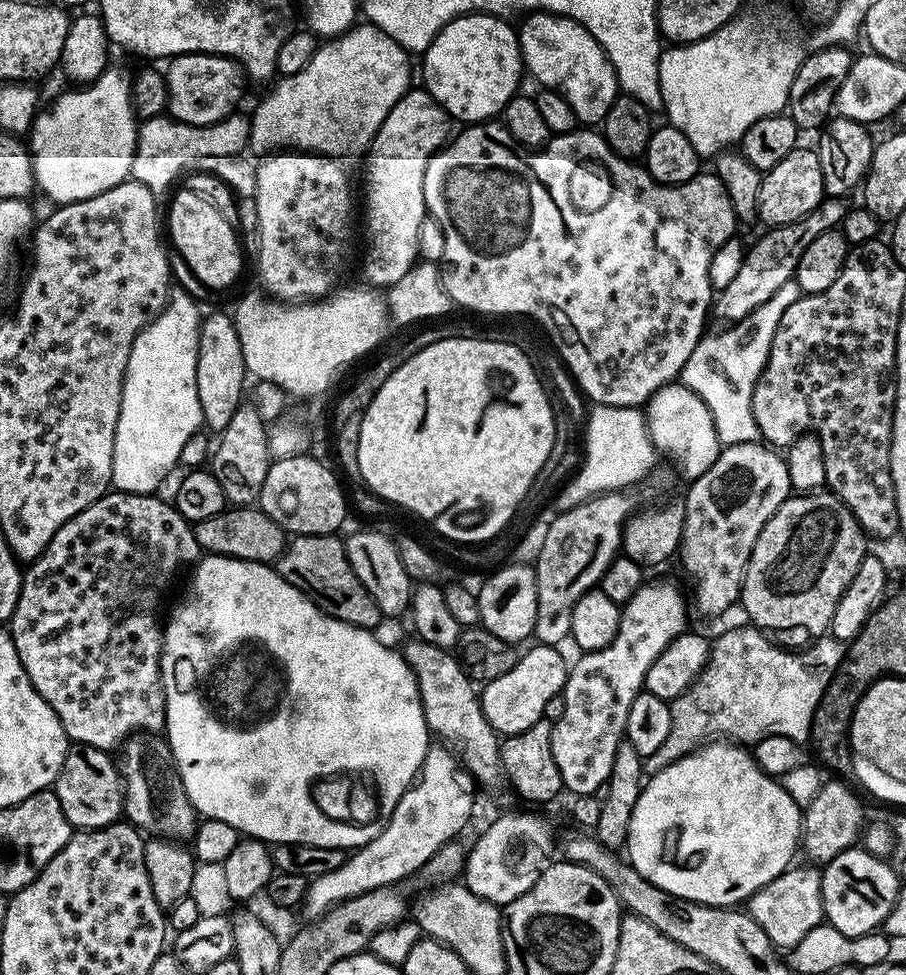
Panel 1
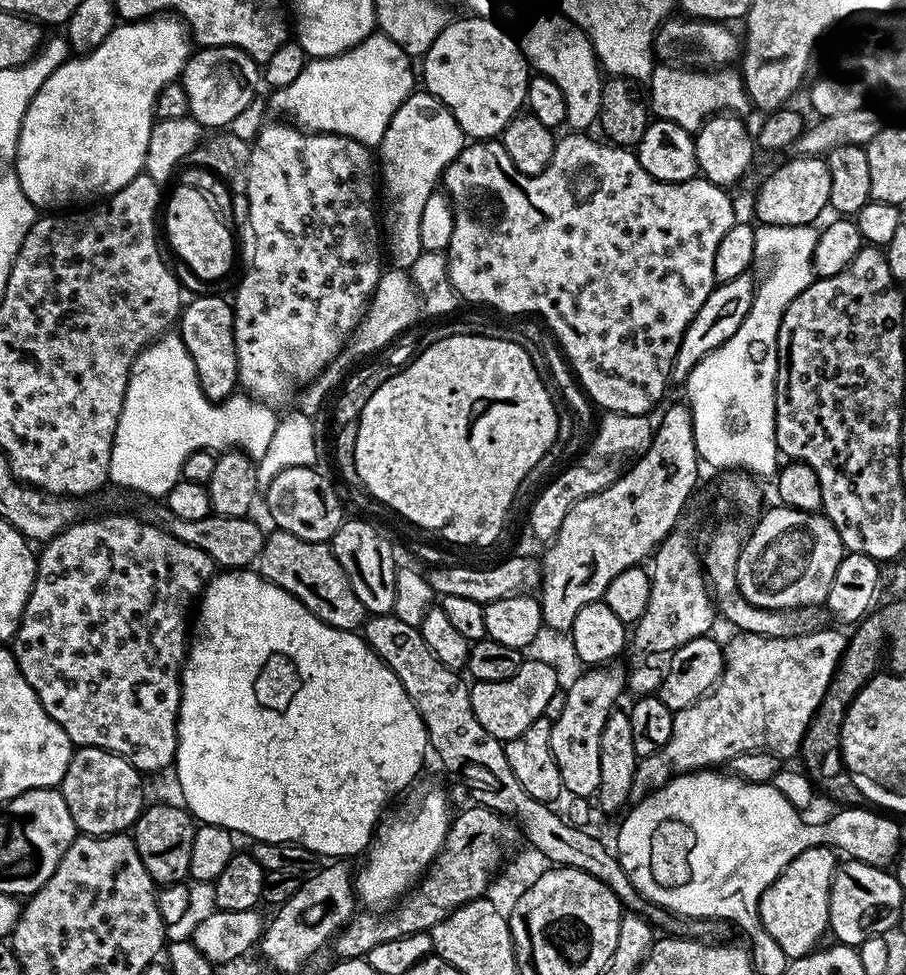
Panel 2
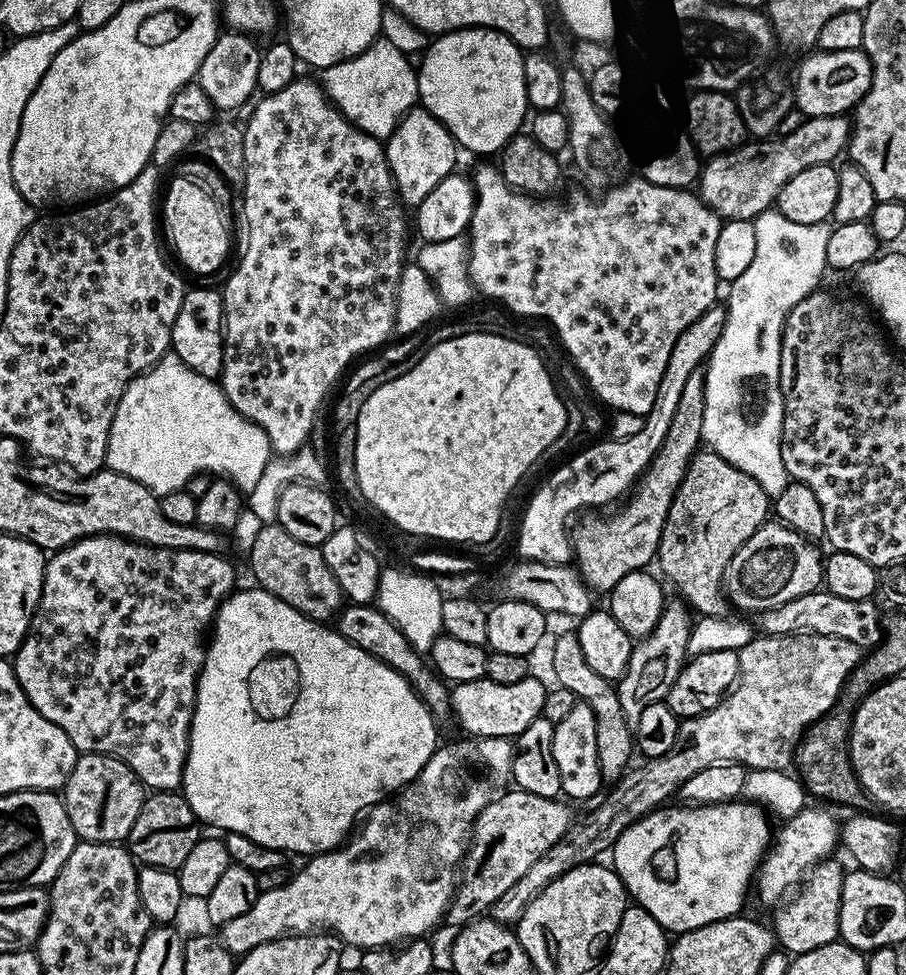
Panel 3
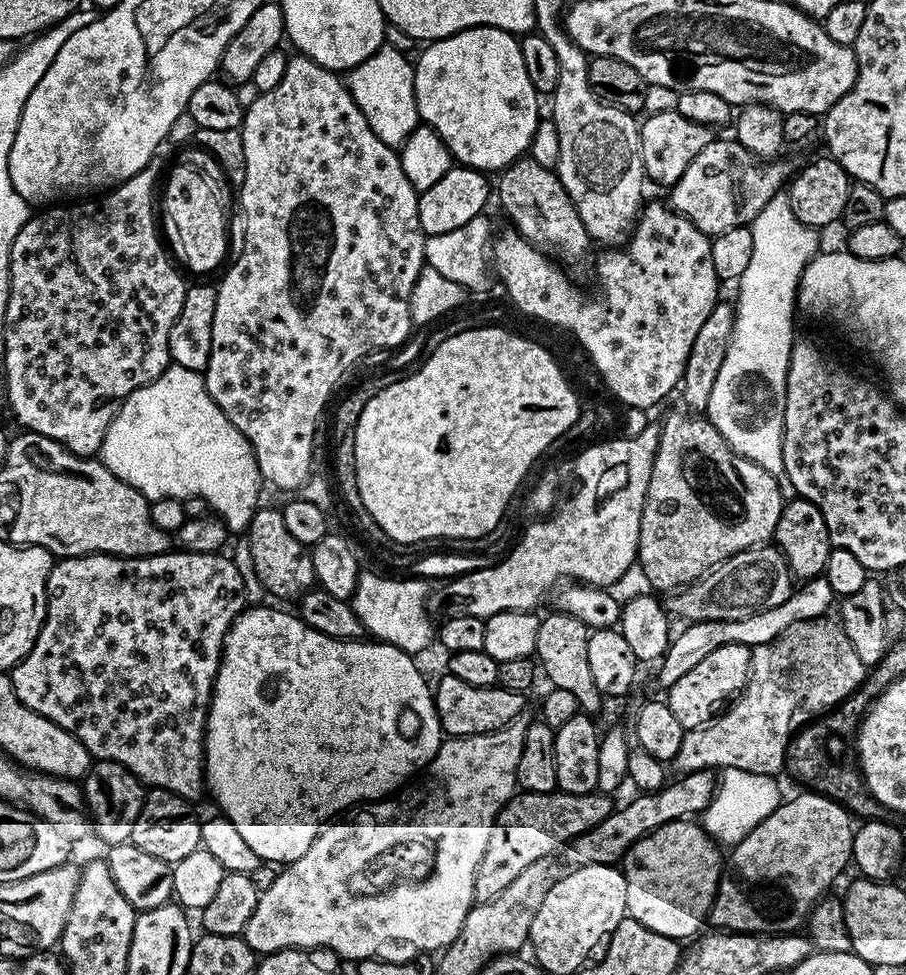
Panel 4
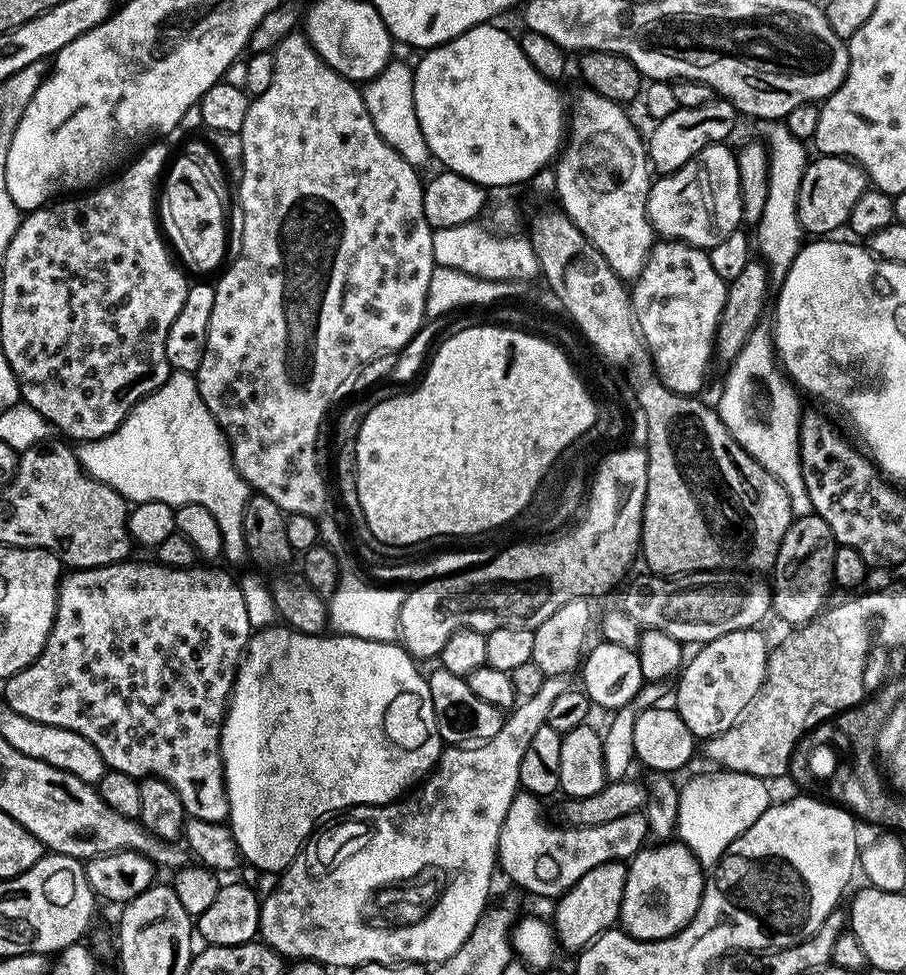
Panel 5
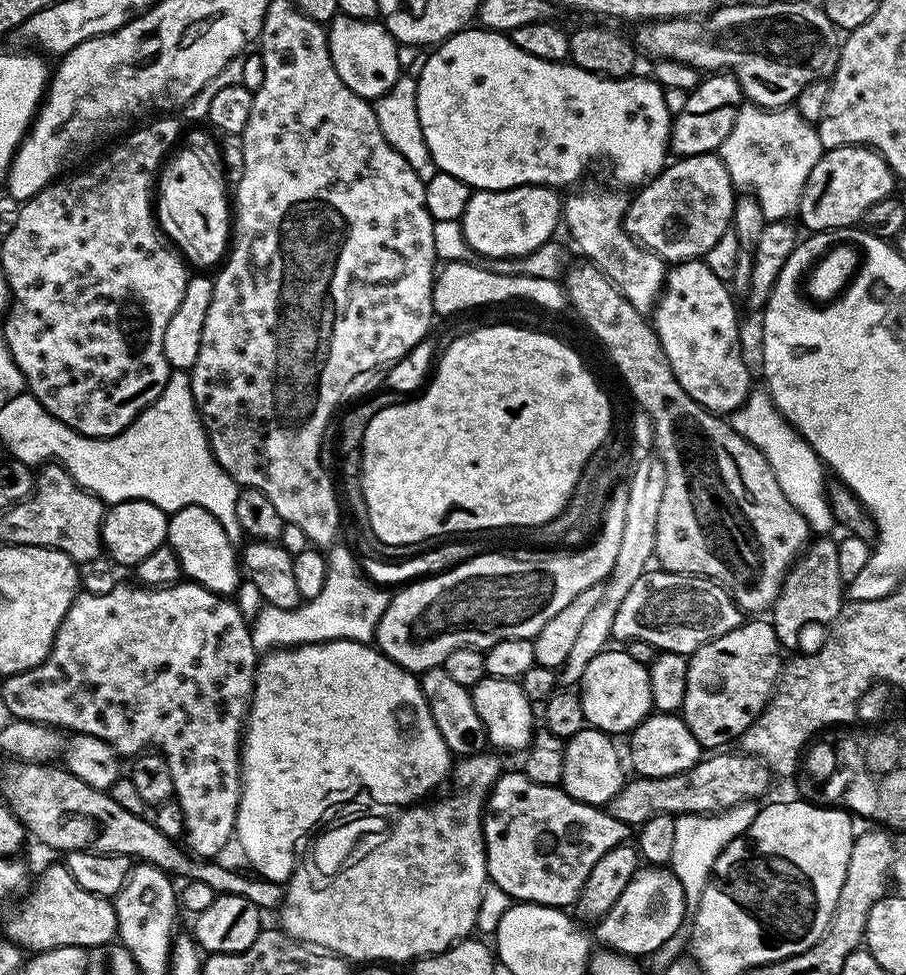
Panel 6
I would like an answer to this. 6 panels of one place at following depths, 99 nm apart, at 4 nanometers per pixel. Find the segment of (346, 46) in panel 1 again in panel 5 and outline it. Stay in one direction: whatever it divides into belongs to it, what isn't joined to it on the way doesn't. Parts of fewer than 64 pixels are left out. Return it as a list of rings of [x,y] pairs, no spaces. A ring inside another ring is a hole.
[[[390,62],[382,71],[363,85],[362,91],[366,110],[374,122],[374,130],[393,148],[406,162],[417,169],[423,169],[423,164],[430,160],[426,146],[426,138],[422,134],[422,126],[418,122],[418,114],[414,110],[414,78],[413,69],[404,64]]]

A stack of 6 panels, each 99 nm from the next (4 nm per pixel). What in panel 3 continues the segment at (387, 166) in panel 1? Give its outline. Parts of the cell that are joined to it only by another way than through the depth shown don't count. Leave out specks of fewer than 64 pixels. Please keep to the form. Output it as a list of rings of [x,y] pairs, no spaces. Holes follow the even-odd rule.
[[[417,106],[411,108],[401,118],[400,125],[393,130],[391,136],[386,141],[386,151],[388,154],[388,165],[392,171],[392,180],[396,184],[397,197],[405,205],[415,206],[422,202],[422,198],[426,198],[426,194],[430,194],[430,190],[434,190],[434,186],[438,186],[438,182],[442,182],[442,178],[453,175],[455,168],[452,167],[456,164],[458,145],[446,130],[446,126],[442,122],[438,122],[438,118],[434,118],[422,106]]]

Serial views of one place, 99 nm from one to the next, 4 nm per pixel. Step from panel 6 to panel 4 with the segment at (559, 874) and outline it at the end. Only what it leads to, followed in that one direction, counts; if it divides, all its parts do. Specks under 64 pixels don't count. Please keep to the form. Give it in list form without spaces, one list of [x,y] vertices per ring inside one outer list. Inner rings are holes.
[[[711,768],[698,770],[697,772],[683,773],[673,782],[665,783],[658,792],[645,792],[636,794],[625,808],[617,807],[594,830],[579,836],[563,849],[562,857],[568,866],[581,868],[587,864],[611,864],[623,861],[624,855],[636,845],[643,836],[648,836],[654,830],[666,826],[675,820],[686,820],[699,817],[710,806],[710,802],[716,797],[716,785],[718,776]]]

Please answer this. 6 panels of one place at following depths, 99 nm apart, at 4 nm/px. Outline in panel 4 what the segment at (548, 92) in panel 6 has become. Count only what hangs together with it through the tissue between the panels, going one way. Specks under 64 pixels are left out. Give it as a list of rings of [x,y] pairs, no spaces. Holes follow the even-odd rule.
[[[467,28],[453,36],[447,36],[441,40],[433,40],[425,48],[428,49],[420,57],[415,57],[414,60],[414,94],[416,95],[416,105],[420,111],[421,121],[427,127],[432,128],[438,134],[438,138],[442,138],[442,142],[452,152],[453,161],[459,162],[463,167],[478,168],[485,174],[492,174],[492,171],[495,173],[497,170],[503,170],[509,164],[521,159],[529,151],[532,140],[537,139],[538,136],[536,127],[540,124],[541,97],[534,90],[530,78],[526,75],[526,65],[522,63],[520,40],[513,33],[503,32],[497,28]]]

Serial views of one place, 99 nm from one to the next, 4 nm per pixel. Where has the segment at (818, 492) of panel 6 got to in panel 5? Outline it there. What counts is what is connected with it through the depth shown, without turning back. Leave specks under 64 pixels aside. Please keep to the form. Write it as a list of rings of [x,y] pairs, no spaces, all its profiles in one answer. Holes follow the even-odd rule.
[[[764,326],[756,327],[746,338],[746,346],[738,358],[727,365],[728,377],[720,392],[718,411],[726,430],[753,456],[786,490],[793,517],[811,516],[813,508],[807,493],[800,463],[799,432],[802,427],[801,397],[787,379],[776,359],[774,336]]]

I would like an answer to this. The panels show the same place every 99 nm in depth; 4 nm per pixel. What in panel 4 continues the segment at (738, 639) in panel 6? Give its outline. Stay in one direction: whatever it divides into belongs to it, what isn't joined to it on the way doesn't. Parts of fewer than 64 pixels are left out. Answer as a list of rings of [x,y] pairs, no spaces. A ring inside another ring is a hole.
[[[726,645],[713,650],[698,666],[683,674],[672,688],[667,689],[666,703],[674,710],[674,718],[685,730],[711,724],[722,709],[744,688],[752,661],[752,648],[746,645]]]

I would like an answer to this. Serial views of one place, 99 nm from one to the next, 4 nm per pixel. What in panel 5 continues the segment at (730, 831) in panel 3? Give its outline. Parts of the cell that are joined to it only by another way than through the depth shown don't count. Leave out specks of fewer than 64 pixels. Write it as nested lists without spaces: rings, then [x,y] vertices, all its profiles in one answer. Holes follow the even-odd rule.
[[[679,842],[645,846],[627,861],[628,877],[622,894],[619,923],[639,940],[661,940],[681,932],[694,918],[704,893],[705,869],[690,849]]]

